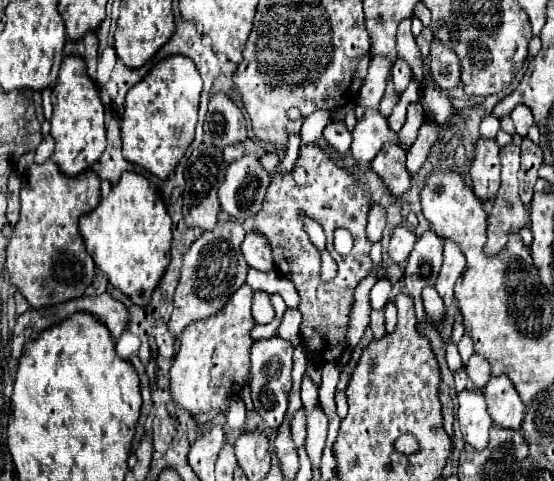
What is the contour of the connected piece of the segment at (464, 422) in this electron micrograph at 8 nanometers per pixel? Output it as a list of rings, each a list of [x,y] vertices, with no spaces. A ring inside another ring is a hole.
[[[462,390],[458,394],[458,402],[460,402],[458,422],[460,422],[464,440],[472,444],[476,450],[484,450],[484,446],[488,444],[488,432],[492,426],[492,418],[488,414],[484,394]]]

